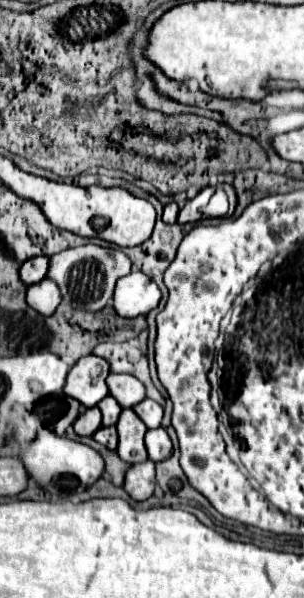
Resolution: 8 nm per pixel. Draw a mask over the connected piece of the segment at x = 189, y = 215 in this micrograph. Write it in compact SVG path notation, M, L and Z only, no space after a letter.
M206 187L194 199L186 201L186 205L178 213L178 223L194 223L194 221L200 221L204 217L200 209L210 201L212 195L214 195L214 187Z

